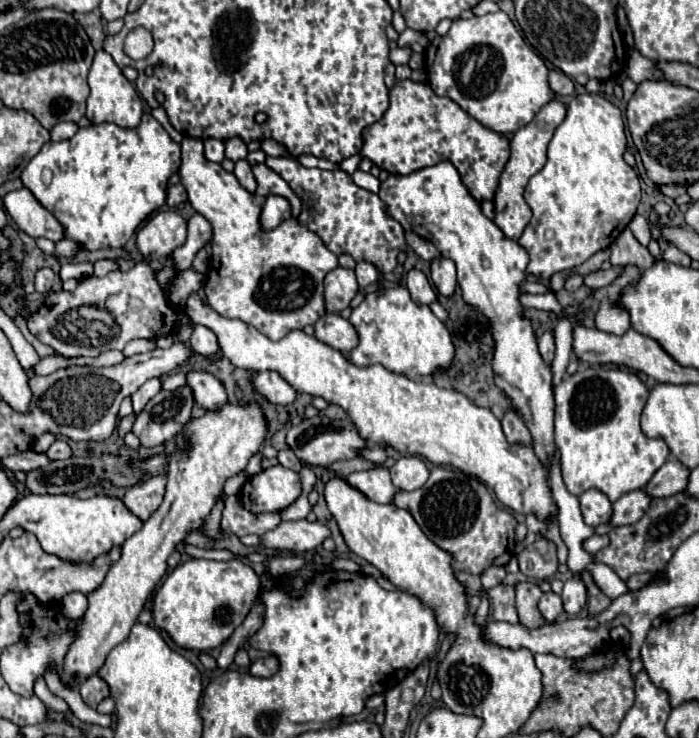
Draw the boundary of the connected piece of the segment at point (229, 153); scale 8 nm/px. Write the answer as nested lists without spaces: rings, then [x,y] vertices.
[[[231,137],[225,141],[225,157],[231,161],[239,161],[247,157],[247,145],[241,137]]]

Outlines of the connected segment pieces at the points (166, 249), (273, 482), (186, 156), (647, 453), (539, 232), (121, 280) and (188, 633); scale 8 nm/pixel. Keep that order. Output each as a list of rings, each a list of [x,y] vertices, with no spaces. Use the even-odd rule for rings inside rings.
[[[175,211],[155,213],[137,233],[137,247],[141,255],[163,261],[187,239],[187,221]]]
[[[275,465],[247,479],[239,491],[239,499],[251,513],[277,513],[289,507],[301,495],[301,491],[299,473]]]
[[[185,137],[181,147],[181,183],[187,189],[193,209],[213,227],[211,263],[203,287],[209,305],[227,319],[241,319],[253,325],[269,335],[269,339],[281,339],[293,329],[313,325],[327,313],[323,279],[339,265],[337,255],[323,245],[319,235],[297,219],[287,219],[287,223],[263,231],[259,221],[261,207],[253,201],[253,195],[239,185],[233,173],[227,173],[219,163],[203,157],[203,141]],[[293,283],[301,285],[295,293],[291,289]]]
[[[583,367],[555,387],[555,445],[559,449],[561,473],[569,493],[581,495],[587,489],[599,489],[613,503],[621,495],[645,487],[651,475],[669,459],[667,443],[663,439],[649,439],[639,427],[647,399],[649,389],[635,373],[605,367]]]
[[[597,93],[571,99],[565,121],[549,141],[547,163],[525,189],[533,211],[531,223],[519,237],[519,245],[529,253],[527,273],[549,279],[559,271],[575,269],[593,253],[609,247],[629,225],[641,199],[641,185],[623,159],[625,149],[627,137],[619,107]]]
[[[137,263],[129,271],[111,271],[105,277],[85,277],[71,293],[49,293],[49,297],[33,313],[27,325],[39,341],[51,345],[63,357],[99,357],[101,353],[111,349],[123,351],[125,345],[133,339],[159,339],[173,335],[175,329],[193,325],[193,321],[181,309],[169,303],[167,295],[155,281],[153,269],[145,263]],[[81,305],[93,305],[107,311],[95,311],[95,321],[87,321],[79,313],[75,315],[75,319],[67,315],[71,309],[77,309]]]
[[[189,559],[177,565],[161,583],[153,599],[153,625],[165,631],[179,647],[191,651],[209,651],[221,647],[231,633],[243,623],[249,615],[261,589],[261,579],[257,573],[243,561],[209,561],[209,559]]]

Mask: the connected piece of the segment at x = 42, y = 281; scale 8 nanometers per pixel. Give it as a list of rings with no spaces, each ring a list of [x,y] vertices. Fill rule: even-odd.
[[[39,269],[35,275],[35,289],[37,293],[47,293],[55,283],[55,273],[51,269]]]

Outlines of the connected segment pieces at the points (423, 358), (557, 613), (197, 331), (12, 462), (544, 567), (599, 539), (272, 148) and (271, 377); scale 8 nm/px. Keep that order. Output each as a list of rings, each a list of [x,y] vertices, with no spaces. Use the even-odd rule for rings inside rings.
[[[405,287],[377,289],[367,293],[363,303],[353,309],[349,323],[357,329],[359,345],[345,353],[345,357],[359,365],[383,365],[393,373],[405,377],[435,377],[447,373],[455,361],[455,345],[449,329],[439,321],[429,307],[419,307],[413,303]]]
[[[549,591],[549,593],[543,593],[541,601],[539,601],[539,611],[541,615],[547,619],[547,621],[555,621],[563,615],[563,601],[557,593]]]
[[[195,325],[193,327],[193,333],[191,333],[189,343],[191,343],[193,351],[199,353],[199,355],[215,355],[219,351],[215,333],[211,329],[203,327],[203,325]]]
[[[27,449],[17,455],[9,455],[3,459],[3,467],[11,471],[33,471],[33,469],[43,469],[51,463],[51,459],[45,453],[37,453],[33,449]]]
[[[541,539],[533,545],[523,547],[523,551],[517,555],[519,569],[525,577],[543,581],[557,571],[557,553],[555,553],[555,543]]]
[[[593,535],[593,537],[589,537],[583,545],[585,545],[585,549],[587,549],[589,553],[597,553],[597,551],[601,551],[603,547],[609,545],[609,535]]]
[[[263,139],[261,141],[261,149],[267,153],[267,155],[273,155],[273,157],[279,157],[279,155],[285,155],[287,151],[279,145],[279,143],[275,143],[273,139]]]
[[[255,371],[251,373],[251,383],[253,389],[263,395],[269,403],[289,405],[295,401],[295,389],[275,371]]]

